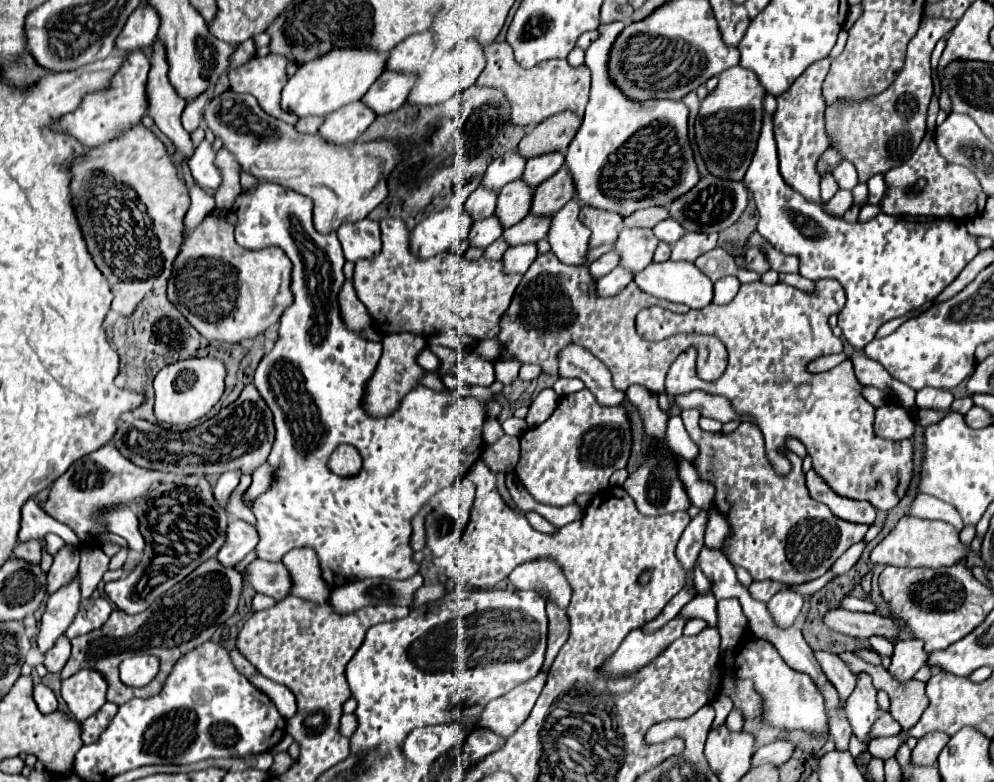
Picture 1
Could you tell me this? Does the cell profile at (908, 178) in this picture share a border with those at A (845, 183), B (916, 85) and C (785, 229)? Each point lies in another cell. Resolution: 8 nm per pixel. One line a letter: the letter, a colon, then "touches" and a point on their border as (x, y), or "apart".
A: apart
B: touches (908, 157)
C: touches (912, 215)

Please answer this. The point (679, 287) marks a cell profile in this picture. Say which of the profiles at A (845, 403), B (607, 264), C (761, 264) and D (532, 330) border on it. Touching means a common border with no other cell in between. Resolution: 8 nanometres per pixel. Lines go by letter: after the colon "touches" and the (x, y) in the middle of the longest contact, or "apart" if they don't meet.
A: touches (701, 307)
B: apart
C: apart
D: touches (658, 297)

